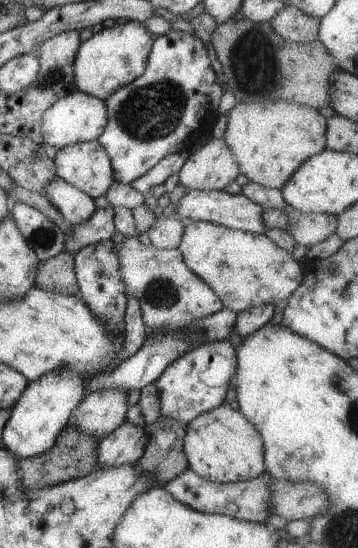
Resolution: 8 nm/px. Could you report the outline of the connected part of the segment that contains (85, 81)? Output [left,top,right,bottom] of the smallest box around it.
[74,21,155,100]

